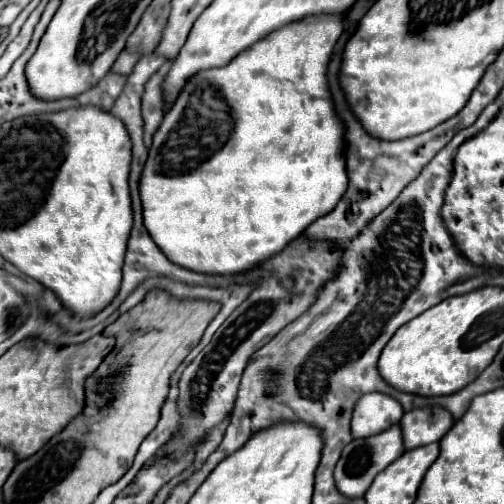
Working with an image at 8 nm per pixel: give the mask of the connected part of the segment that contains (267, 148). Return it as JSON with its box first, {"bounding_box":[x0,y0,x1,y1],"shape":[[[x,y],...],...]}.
{"bounding_box":[138,21,348,275],"shape":[[[300,21],[300,25],[288,25],[288,29],[280,29],[280,33],[272,33],[272,37],[264,37],[264,41],[258,41],[252,45],[252,49],[240,53],[226,69],[208,69],[208,73],[198,73],[188,81],[184,87],[184,93],[176,99],[176,105],[164,115],[162,125],[152,137],[152,145],[148,151],[148,159],[144,163],[138,191],[142,201],[142,217],[144,227],[150,233],[152,241],[158,245],[158,249],[176,265],[204,275],[234,275],[244,273],[252,267],[262,265],[274,253],[280,253],[290,241],[294,241],[298,235],[306,231],[306,227],[316,221],[316,217],[322,217],[336,205],[336,201],[344,195],[344,189],[348,185],[348,177],[344,173],[344,159],[340,145],[340,121],[334,113],[332,97],[326,83],[326,65],[328,57],[332,53],[332,47],[336,39],[340,37],[340,21]]]}

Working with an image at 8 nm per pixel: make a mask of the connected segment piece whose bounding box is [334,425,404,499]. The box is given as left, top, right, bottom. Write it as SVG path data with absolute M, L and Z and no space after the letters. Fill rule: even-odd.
M394 425L392 429L386 429L384 433L378 433L376 437L368 437L368 439L360 439L360 441L350 441L344 451L340 461L336 463L334 469L334 479L336 479L336 489L350 497L364 497L364 493L368 491L368 487L372 485L374 477L388 467L392 461L396 461L400 455L404 453L404 445L400 441L400 425Z

